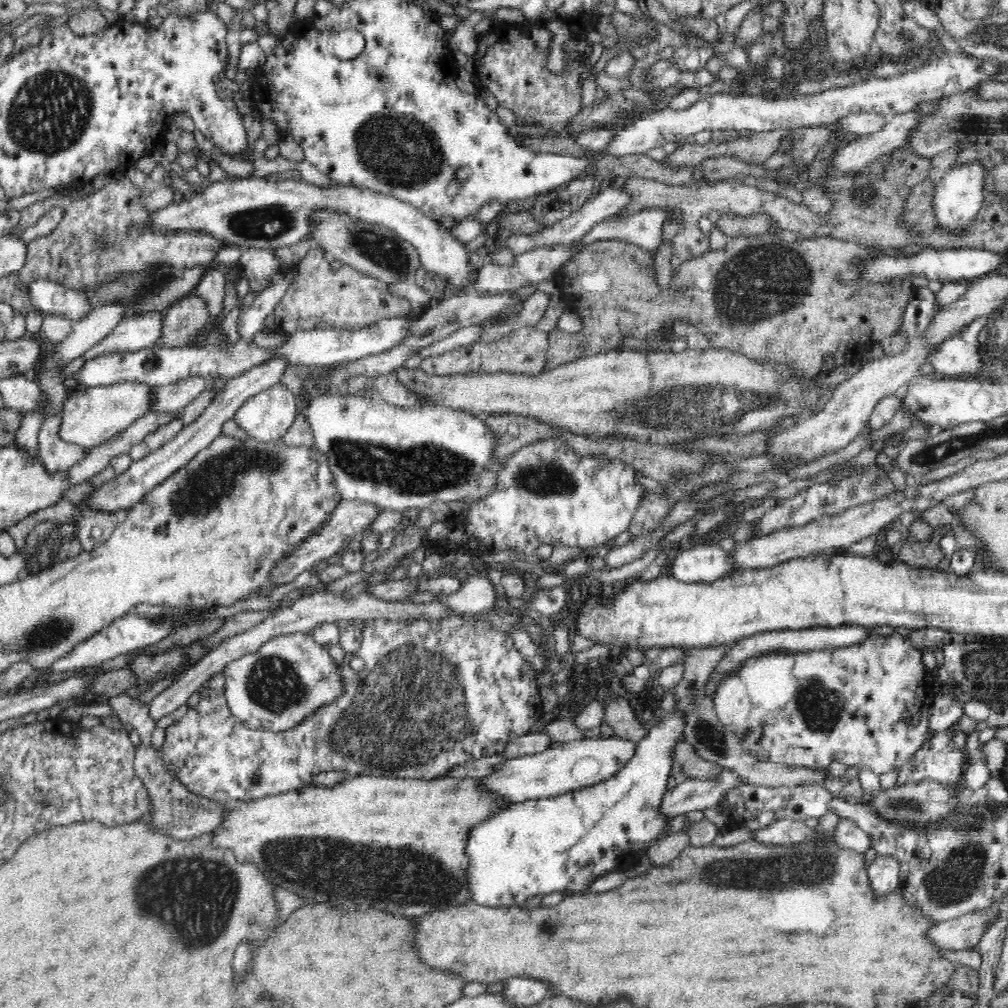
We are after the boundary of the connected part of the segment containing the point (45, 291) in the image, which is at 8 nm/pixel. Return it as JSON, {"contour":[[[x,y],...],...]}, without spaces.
{"contour":[[[47,279],[36,280],[30,285],[23,285],[23,290],[29,292],[31,302],[43,314],[54,314],[65,317],[72,322],[83,320],[91,312],[91,300],[86,296],[85,292],[76,291],[68,287],[64,287],[59,283]]]}

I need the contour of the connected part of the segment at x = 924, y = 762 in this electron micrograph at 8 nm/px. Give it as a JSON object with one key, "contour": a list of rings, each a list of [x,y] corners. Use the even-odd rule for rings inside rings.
{"contour":[[[962,715],[959,721],[945,731],[936,732],[934,736],[931,736],[928,742],[923,744],[923,747],[916,752],[914,758],[909,763],[905,763],[898,771],[897,786],[903,786],[913,783],[920,783],[924,780],[932,780],[936,783],[940,783],[944,786],[952,785],[952,780],[958,780],[961,778],[961,766],[965,764],[965,754],[961,752],[961,749],[956,746],[956,743],[952,742],[952,736],[954,732],[963,732],[963,734],[969,735],[975,731],[976,722],[966,716]]]}

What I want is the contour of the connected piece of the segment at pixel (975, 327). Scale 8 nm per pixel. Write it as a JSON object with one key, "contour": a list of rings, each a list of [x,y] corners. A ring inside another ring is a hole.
{"contour":[[[980,316],[968,327],[957,330],[956,334],[942,341],[938,352],[926,354],[926,360],[935,372],[945,376],[958,376],[960,372],[980,372],[979,335],[990,316]]]}

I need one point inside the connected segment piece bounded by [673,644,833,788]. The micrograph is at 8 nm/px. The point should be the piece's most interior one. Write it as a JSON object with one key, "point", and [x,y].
{"point":[703,730]}

